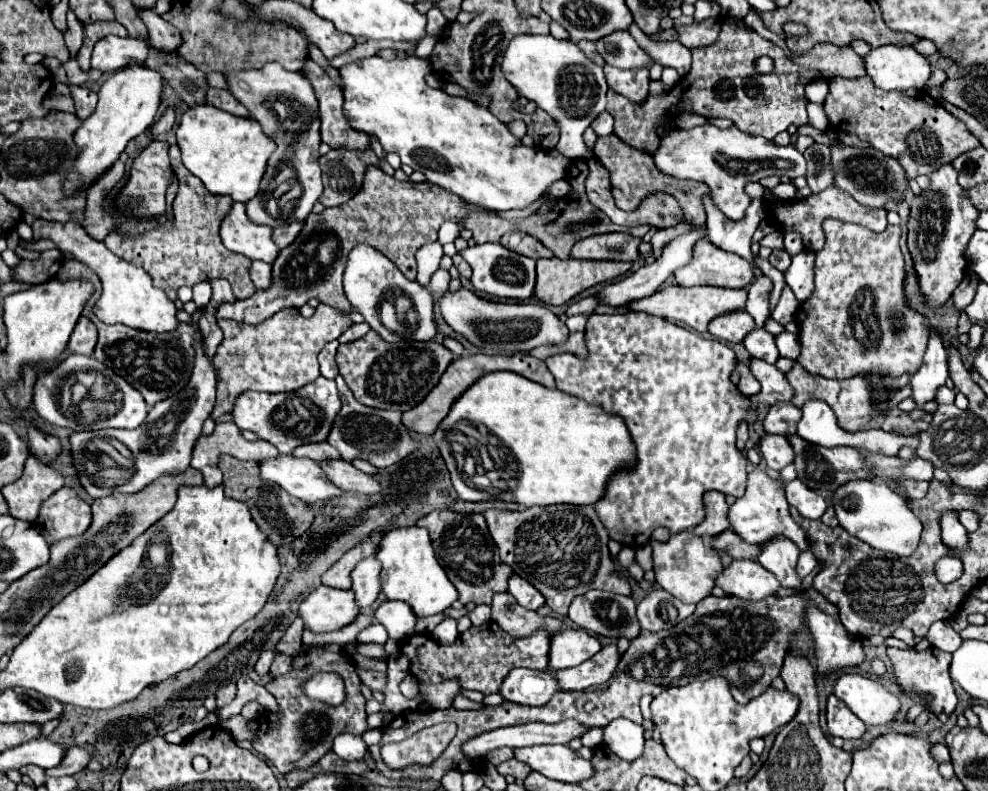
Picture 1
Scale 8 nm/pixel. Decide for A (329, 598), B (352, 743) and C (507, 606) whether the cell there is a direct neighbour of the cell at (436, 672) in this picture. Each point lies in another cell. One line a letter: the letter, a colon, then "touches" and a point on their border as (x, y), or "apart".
A: apart
B: apart
C: touches (520, 637)

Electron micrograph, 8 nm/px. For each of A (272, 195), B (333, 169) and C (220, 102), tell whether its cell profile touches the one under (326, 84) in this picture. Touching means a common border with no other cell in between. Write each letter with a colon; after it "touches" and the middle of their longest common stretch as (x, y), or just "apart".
A: touches (317, 101)
B: touches (351, 149)
C: apart

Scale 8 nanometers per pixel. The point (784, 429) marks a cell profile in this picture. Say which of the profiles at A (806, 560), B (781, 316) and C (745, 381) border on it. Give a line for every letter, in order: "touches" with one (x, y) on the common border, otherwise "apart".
A: apart
B: apart
C: apart

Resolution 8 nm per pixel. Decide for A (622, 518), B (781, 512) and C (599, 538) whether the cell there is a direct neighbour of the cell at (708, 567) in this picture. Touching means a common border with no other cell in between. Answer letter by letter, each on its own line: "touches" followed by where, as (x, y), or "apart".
A: touches (681, 530)
B: apart
C: apart

